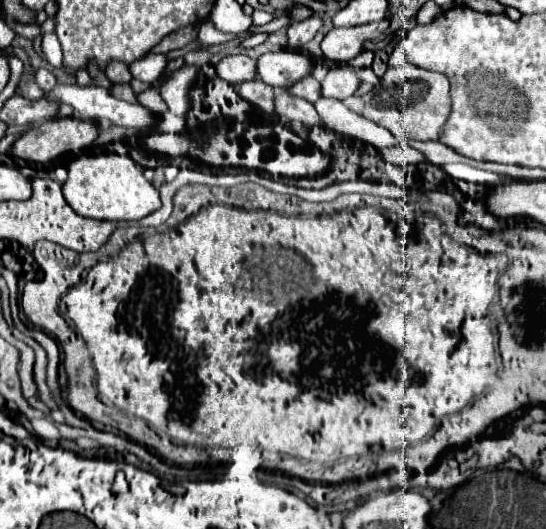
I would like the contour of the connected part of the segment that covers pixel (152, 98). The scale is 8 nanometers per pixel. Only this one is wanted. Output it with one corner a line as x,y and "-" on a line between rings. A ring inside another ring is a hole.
151,87
151,89
143,91
143,93
139,93
139,95
137,95
137,101
139,101
143,107
151,109
153,113
159,113
159,115
167,113
167,105
165,105
165,101
161,99
159,89
153,89
153,87

